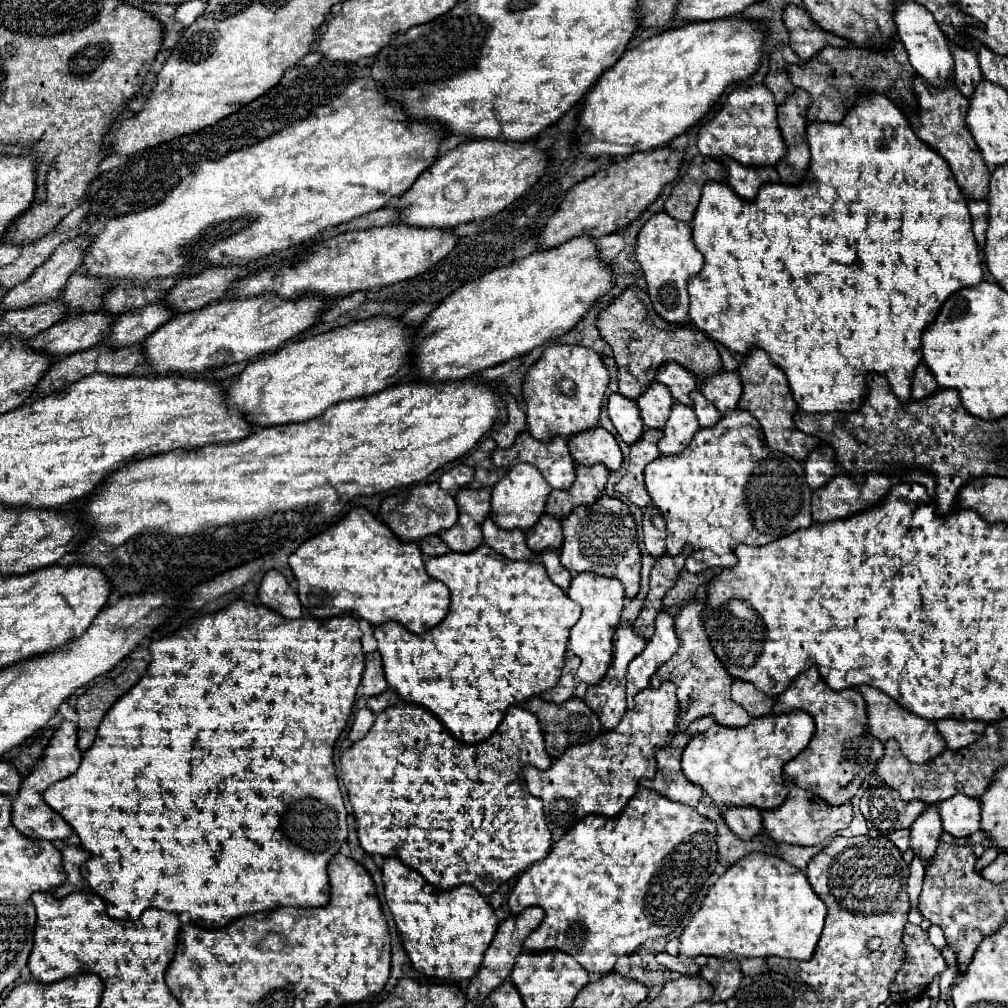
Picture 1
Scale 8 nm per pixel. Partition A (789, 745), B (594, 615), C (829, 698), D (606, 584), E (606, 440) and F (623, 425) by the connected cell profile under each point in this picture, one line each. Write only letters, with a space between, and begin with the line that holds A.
A
B D
C
E
F

